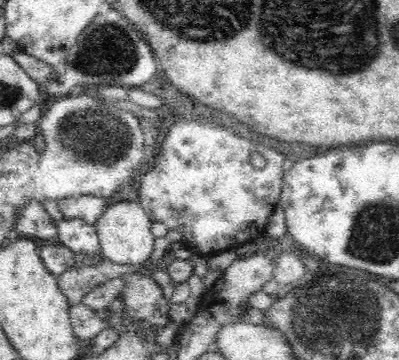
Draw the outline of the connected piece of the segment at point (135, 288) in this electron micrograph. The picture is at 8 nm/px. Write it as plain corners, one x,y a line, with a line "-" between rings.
146,271
121,278
126,280
120,294
129,319
144,320
157,329
170,323
170,299
164,297
162,287

